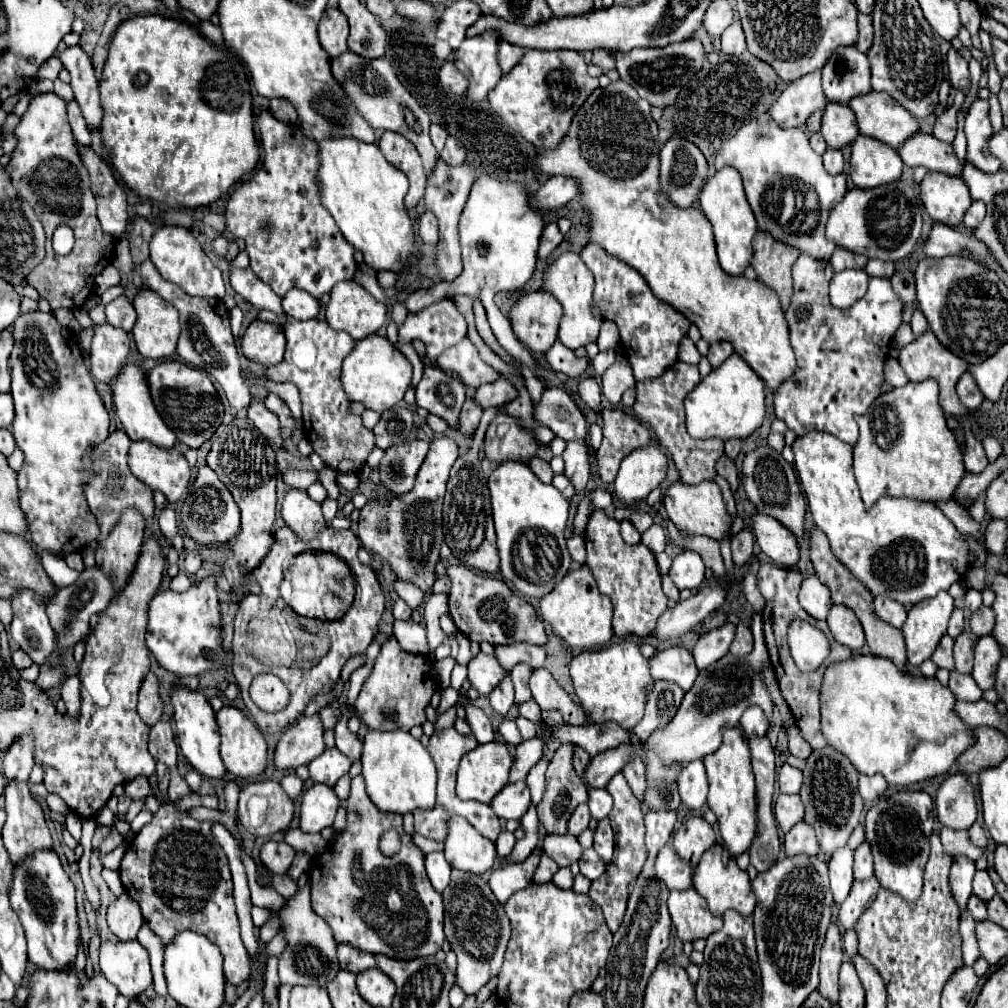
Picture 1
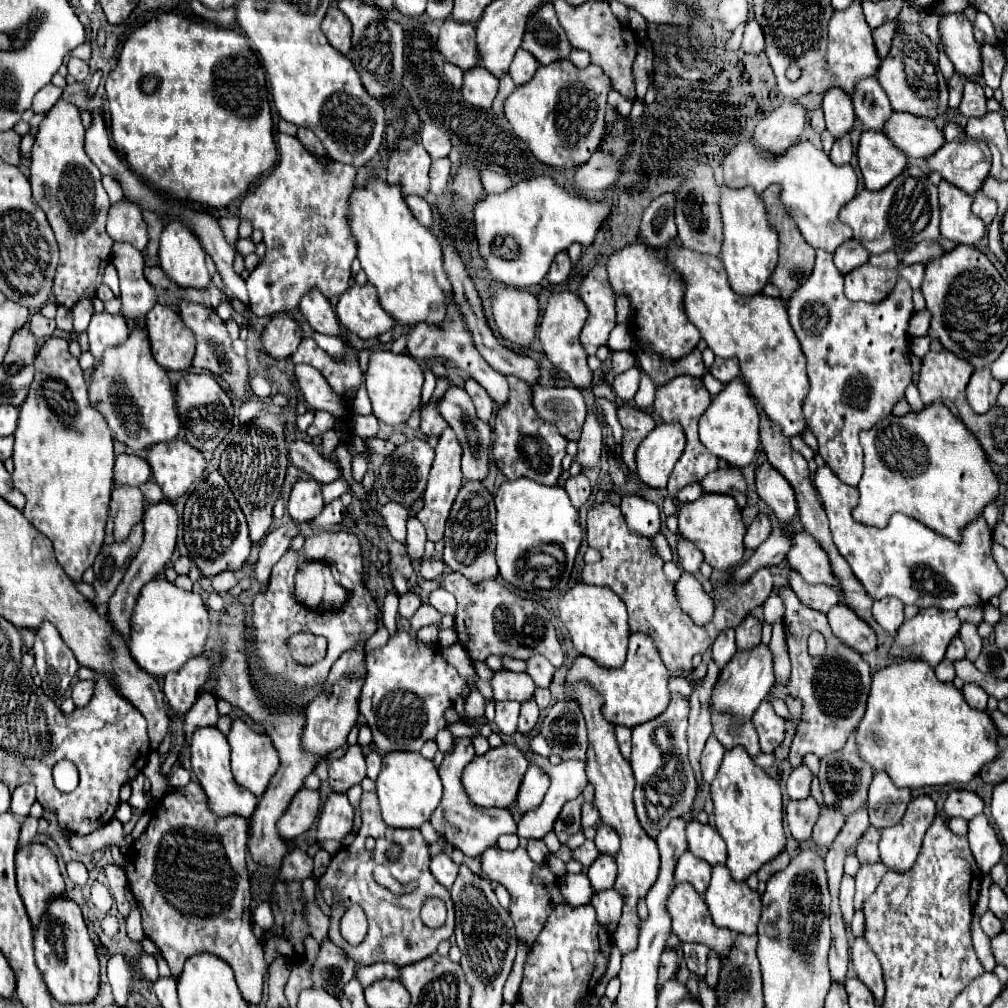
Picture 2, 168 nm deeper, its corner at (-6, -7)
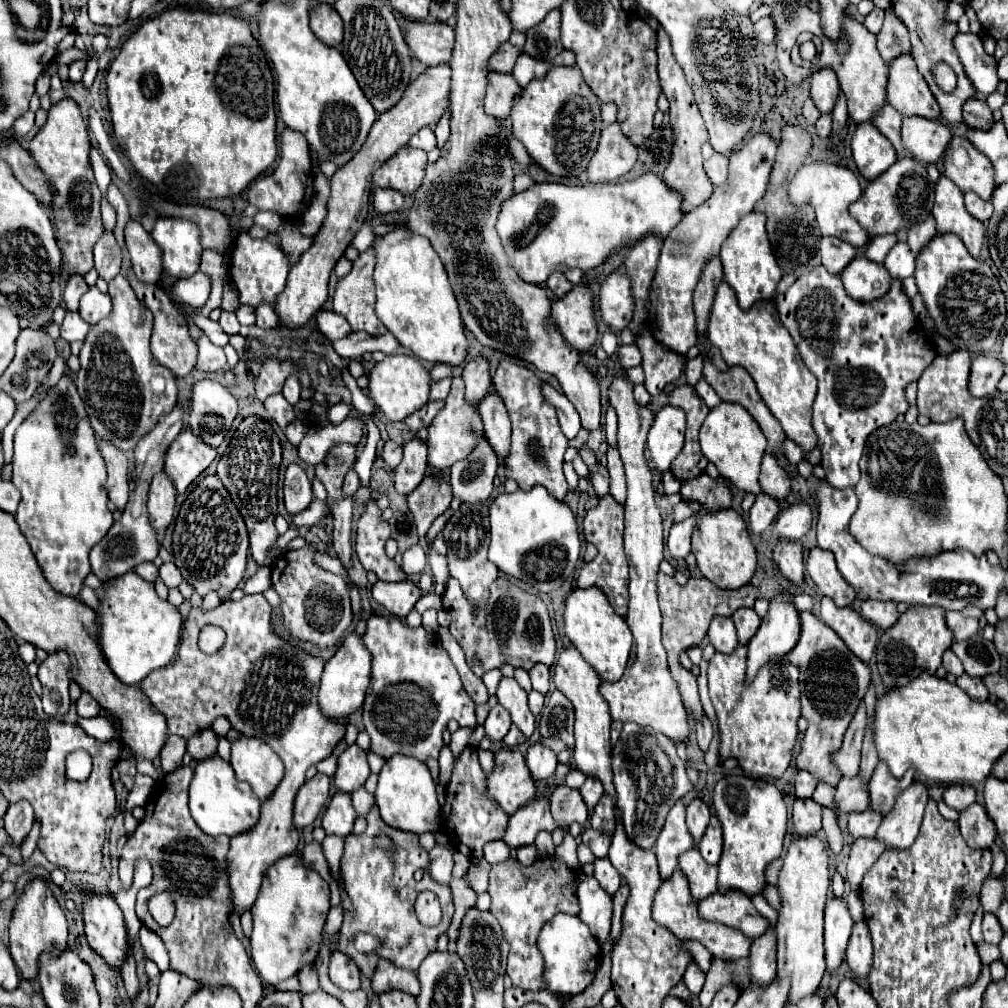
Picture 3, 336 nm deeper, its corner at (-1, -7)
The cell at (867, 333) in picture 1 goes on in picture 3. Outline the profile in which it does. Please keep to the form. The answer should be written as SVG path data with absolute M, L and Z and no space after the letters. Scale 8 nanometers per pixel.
M817 266L807 276L797 278L785 294L779 294L775 304L805 366L819 380L819 392L813 402L813 428L817 434L817 448L821 450L821 466L827 474L825 478L835 488L855 486L859 482L859 458L867 436L875 428L891 424L897 414L905 414L909 408L903 394L905 386L919 380L921 372L931 364L937 352L913 316L911 300L905 296L901 280L893 280L883 298L859 304L845 294L839 274L831 274L823 266Z

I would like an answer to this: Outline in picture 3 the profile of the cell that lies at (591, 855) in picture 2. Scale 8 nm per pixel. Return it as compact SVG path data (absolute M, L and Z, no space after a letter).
M587 828L581 834L581 842L587 844L597 858L605 858L607 852L609 852L609 846L611 846L611 836L601 834L601 832L595 832L593 828Z

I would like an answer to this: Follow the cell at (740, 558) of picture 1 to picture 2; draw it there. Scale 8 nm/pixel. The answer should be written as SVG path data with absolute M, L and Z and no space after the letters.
M760 512L760 514L756 516L756 520L748 526L748 532L746 532L746 536L744 536L746 548L756 550L756 548L770 536L770 530L772 530L772 526L770 526L770 516L768 516L768 512Z

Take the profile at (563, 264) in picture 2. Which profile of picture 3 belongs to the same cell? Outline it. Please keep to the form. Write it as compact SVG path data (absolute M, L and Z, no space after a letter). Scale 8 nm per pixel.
M555 272L555 274L551 274L551 276L547 278L547 286L553 290L553 294L555 294L557 298L563 296L563 294L567 294L567 292L573 288L573 284L565 278L563 272Z

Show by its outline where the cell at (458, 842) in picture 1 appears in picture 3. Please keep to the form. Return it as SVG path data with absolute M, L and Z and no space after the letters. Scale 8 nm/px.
M509 858L505 862L493 864L491 866L491 876L489 876L489 894L493 898L491 902L491 914L499 920L503 934L511 946L509 950L509 962L507 962L507 976L511 978L513 986L523 988L523 990L541 990L543 988L543 958L539 956L537 950L537 936L541 926L551 920L551 916L565 912L565 914L577 914L577 876L571 872L561 860L557 858L539 858L539 868L537 864L525 866L517 858Z

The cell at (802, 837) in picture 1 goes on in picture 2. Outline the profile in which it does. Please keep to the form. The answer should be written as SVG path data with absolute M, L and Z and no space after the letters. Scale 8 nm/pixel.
M822 808L820 818L818 818L816 826L814 826L814 834L812 834L814 844L820 846L820 848L826 848L838 836L838 832L844 826L844 822L846 820L844 820L844 816L840 816L838 810L834 810L834 808Z

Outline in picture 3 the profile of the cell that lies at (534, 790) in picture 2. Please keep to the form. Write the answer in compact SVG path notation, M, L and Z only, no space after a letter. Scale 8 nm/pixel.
M533 744L529 748L525 760L527 760L527 768L529 768L533 780L537 780L537 782L551 778L555 768L557 768L557 764L559 764L555 752L543 748L541 744Z

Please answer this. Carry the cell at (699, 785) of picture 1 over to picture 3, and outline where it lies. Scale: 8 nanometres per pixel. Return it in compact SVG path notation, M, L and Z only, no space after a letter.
M703 718L703 722L699 722L699 724L697 724L697 744L699 744L699 750L703 752L703 756L705 756L705 754L707 754L707 750L709 750L711 738L713 738L711 722L709 722L709 718Z

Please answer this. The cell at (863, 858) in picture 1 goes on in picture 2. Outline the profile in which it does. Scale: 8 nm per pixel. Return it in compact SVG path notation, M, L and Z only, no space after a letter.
M868 828L866 834L858 840L856 846L856 856L860 862L876 862L880 860L878 856L878 842L880 842L880 830L878 828Z

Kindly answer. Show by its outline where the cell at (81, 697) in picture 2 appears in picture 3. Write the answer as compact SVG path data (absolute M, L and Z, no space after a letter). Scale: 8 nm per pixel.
M83 690L79 700L77 700L77 714L81 718L93 718L93 716L101 714L101 706L95 702L95 698L89 692Z

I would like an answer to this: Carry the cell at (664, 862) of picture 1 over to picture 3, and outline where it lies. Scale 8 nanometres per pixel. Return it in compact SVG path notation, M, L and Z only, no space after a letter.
M691 848L679 856L679 868L689 880L689 888L695 900L717 892L717 866L707 864L697 848Z

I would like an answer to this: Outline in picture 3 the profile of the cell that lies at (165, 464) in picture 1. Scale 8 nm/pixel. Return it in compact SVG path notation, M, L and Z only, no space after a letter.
M183 430L165 454L163 472L173 480L173 486L183 494L189 484L215 460L217 450L203 444L195 434Z

